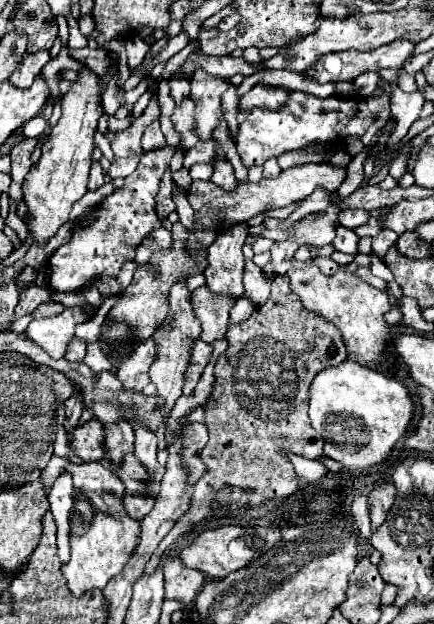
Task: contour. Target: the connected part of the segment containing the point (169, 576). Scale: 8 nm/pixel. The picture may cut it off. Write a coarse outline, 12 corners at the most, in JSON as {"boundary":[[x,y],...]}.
{"boundary":[[177,554],[163,560],[165,600],[189,606],[205,584]]}

